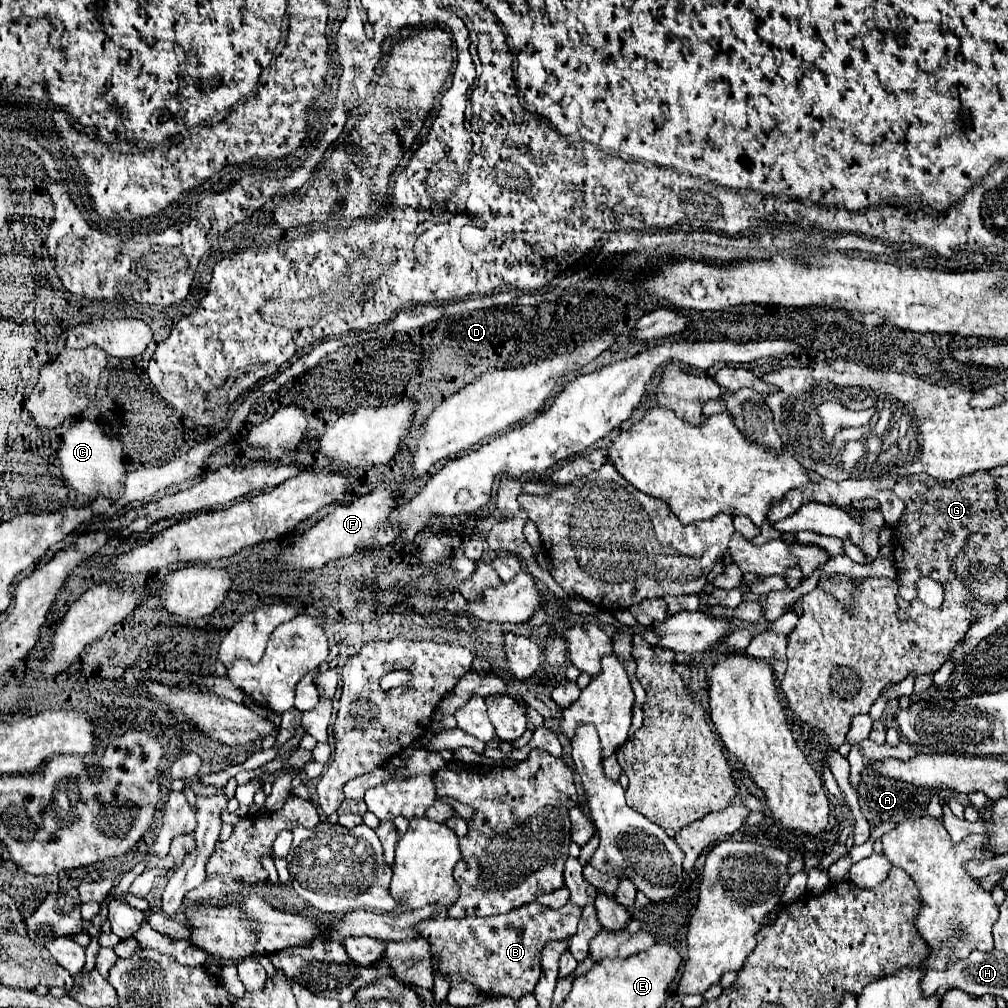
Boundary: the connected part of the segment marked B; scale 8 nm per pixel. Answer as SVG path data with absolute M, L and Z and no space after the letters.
M537 902L523 904L507 914L489 918L467 916L449 918L439 916L425 920L417 932L431 944L439 972L449 972L451 982L469 980L487 996L521 998L531 994L541 976L541 950L549 940L567 940L575 934L581 916L581 906L565 904L559 910L547 908Z

